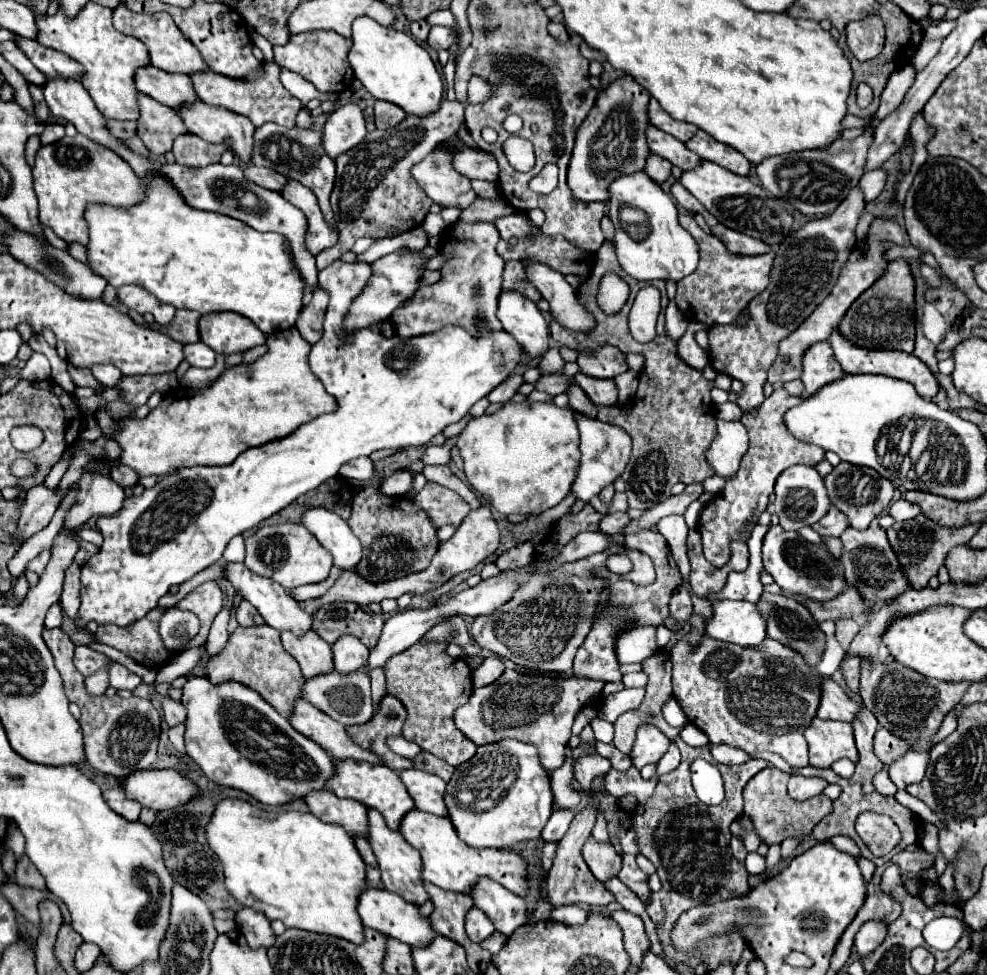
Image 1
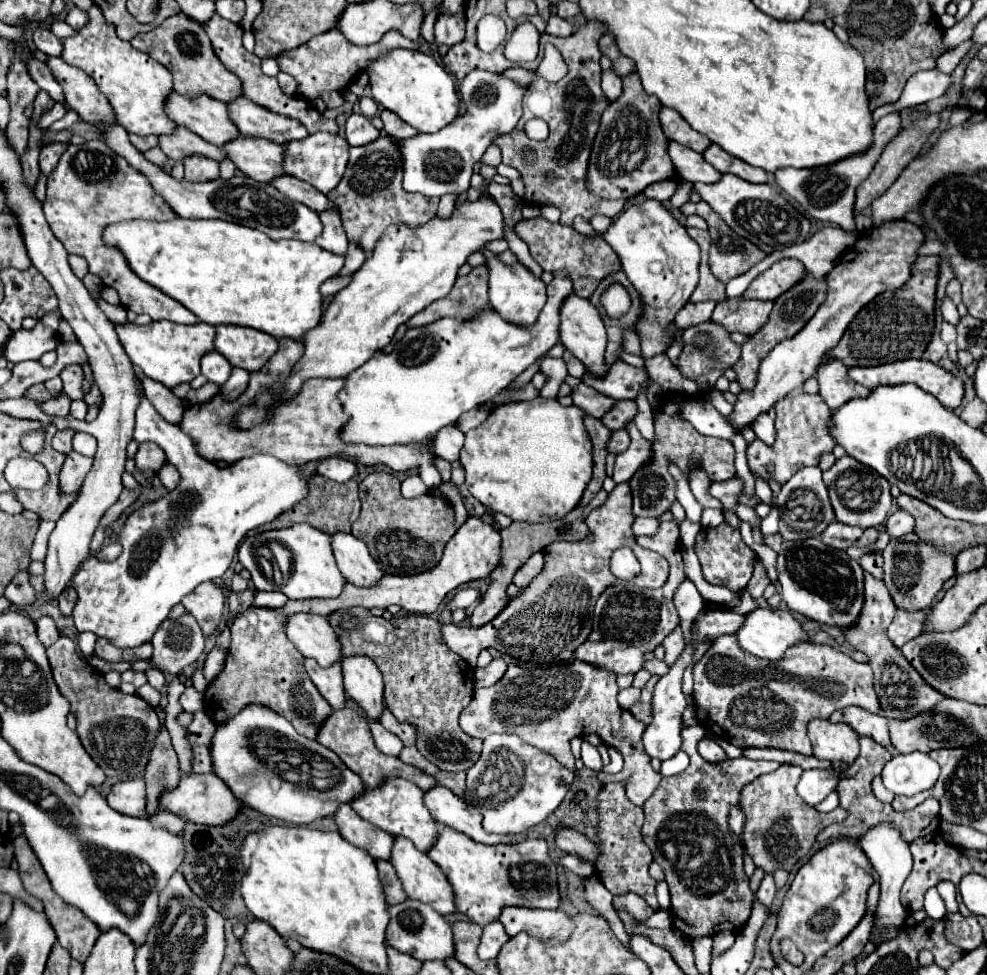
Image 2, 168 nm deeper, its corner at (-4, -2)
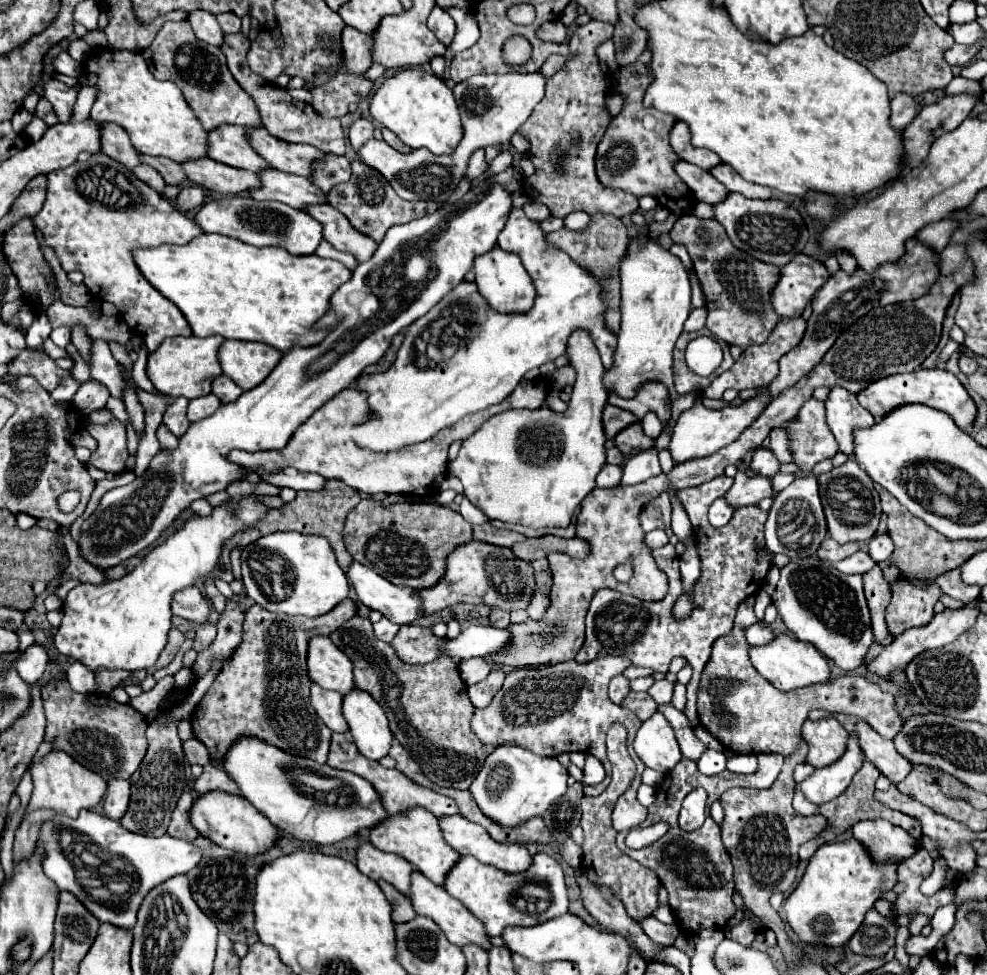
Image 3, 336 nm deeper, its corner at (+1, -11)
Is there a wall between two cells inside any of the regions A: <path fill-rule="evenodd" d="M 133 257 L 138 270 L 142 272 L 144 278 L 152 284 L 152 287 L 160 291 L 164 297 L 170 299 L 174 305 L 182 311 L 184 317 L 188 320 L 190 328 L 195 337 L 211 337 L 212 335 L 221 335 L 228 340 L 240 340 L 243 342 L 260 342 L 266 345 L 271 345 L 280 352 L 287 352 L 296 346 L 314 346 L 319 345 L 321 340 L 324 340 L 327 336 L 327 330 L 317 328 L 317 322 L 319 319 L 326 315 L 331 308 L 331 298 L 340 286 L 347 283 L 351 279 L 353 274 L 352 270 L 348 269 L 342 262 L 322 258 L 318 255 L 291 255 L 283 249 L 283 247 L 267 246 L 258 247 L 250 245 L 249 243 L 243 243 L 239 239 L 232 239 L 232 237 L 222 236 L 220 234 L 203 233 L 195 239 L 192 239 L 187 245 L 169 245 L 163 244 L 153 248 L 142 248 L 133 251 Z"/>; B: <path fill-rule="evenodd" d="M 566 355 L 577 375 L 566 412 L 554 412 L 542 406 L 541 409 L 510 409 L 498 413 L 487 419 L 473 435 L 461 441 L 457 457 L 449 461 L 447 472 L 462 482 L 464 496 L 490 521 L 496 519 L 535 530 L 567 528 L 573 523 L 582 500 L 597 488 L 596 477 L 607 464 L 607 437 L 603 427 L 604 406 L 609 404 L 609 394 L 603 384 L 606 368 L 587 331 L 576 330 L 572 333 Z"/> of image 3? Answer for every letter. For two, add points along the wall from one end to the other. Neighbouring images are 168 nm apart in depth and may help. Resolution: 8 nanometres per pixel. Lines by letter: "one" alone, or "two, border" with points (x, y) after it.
A: one
B: one

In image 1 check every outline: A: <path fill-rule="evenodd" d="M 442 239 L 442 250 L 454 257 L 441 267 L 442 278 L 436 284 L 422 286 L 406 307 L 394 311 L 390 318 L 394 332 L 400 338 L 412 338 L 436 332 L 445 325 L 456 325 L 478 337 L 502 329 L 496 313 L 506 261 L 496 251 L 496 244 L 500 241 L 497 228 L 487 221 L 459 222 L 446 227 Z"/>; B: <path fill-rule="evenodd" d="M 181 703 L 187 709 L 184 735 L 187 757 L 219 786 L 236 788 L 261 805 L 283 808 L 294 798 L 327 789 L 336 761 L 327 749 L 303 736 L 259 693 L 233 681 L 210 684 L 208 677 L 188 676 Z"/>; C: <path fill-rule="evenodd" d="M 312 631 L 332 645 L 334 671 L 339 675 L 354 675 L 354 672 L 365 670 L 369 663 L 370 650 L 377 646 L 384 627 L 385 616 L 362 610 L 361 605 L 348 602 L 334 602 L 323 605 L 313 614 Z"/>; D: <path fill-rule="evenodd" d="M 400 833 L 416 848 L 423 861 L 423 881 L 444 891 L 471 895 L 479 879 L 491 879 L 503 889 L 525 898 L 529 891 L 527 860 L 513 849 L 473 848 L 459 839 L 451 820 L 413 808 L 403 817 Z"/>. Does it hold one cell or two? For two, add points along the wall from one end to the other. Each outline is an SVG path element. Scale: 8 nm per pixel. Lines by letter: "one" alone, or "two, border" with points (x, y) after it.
A: one
B: one
C: two, border (333, 645), (342, 635), (350, 634), (358, 638), (369, 650)
D: one

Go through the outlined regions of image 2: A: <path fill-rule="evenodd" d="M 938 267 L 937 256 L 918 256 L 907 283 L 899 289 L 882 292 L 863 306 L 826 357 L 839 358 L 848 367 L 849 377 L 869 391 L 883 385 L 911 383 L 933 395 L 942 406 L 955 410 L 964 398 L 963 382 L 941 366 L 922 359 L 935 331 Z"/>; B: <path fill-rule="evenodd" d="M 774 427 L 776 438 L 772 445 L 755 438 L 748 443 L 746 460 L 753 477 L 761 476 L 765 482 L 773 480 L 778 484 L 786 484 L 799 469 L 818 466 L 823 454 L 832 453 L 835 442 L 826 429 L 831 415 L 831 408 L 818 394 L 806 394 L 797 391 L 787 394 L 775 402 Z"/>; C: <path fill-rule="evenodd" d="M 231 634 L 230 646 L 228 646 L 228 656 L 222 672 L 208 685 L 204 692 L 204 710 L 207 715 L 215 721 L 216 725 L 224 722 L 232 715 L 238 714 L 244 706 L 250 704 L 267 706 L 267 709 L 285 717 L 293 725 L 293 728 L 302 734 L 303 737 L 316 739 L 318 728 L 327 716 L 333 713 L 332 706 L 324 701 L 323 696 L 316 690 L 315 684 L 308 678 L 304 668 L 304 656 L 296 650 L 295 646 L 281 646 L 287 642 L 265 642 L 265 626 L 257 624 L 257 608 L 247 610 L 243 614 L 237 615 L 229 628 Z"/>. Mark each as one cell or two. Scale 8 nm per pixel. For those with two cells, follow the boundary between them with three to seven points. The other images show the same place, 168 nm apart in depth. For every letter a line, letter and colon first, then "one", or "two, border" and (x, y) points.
A: two, border (921, 359), (896, 359), (877, 365), (851, 365), (848, 367)
B: one
C: one

